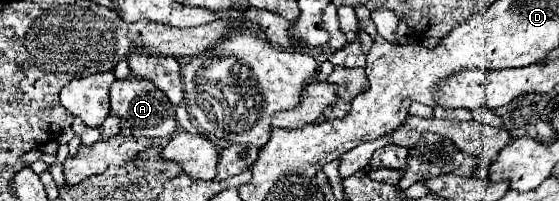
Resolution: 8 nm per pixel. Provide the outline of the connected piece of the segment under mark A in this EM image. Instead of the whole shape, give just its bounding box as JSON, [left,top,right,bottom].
[111,78,177,138]

